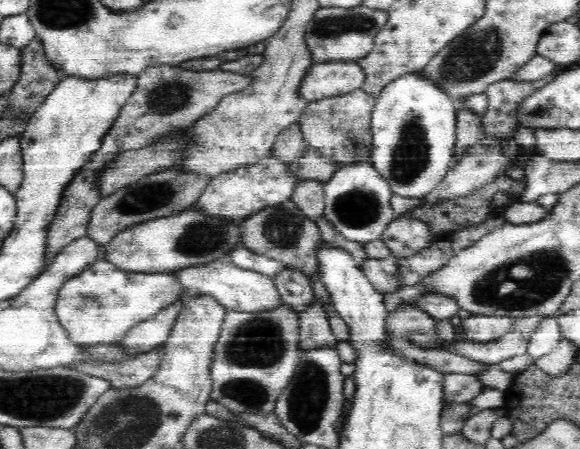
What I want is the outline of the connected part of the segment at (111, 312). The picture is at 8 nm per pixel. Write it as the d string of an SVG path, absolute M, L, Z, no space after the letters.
M101 258L80 274L71 276L59 288L55 313L72 343L93 347L123 340L128 331L141 321L155 316L160 309L175 304L183 297L180 280L173 273L126 272Z

